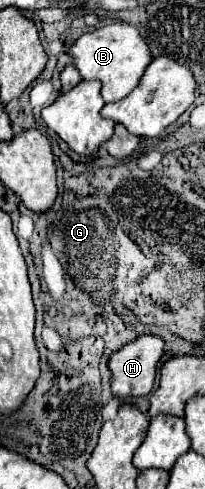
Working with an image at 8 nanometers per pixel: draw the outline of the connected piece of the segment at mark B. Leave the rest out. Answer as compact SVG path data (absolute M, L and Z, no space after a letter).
M122 22L102 26L94 32L82 34L72 46L74 64L82 74L82 80L100 80L102 96L106 102L116 102L128 96L140 82L146 66L152 62L152 54L138 28Z

